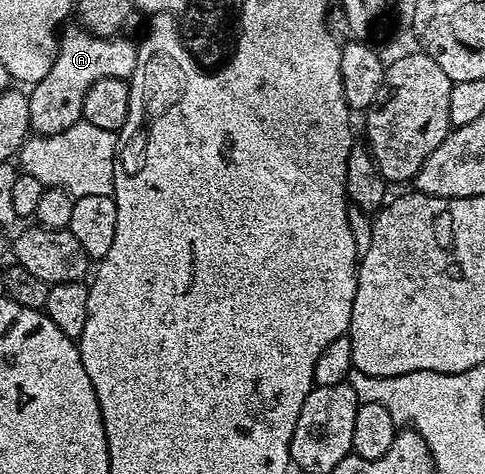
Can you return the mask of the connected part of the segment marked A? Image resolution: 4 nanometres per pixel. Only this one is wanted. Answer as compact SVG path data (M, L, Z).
M66 26L59 36L55 65L47 72L43 81L32 84L28 92L30 128L38 135L54 135L71 125L82 122L81 110L83 97L87 97L87 89L95 85L103 77L130 80L137 64L137 43L129 37L104 39L102 35L94 35L83 26Z

